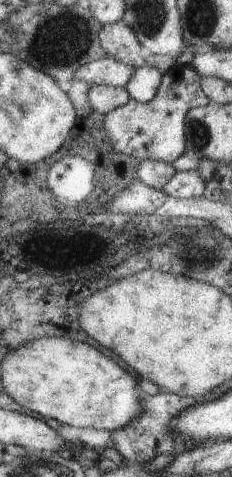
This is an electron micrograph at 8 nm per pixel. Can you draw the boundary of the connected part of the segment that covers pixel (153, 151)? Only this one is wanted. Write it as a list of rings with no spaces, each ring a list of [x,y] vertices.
[[[174,65],[163,73],[158,92],[147,103],[138,102],[131,98],[125,105],[106,113],[104,130],[111,140],[115,151],[133,156],[138,160],[157,160],[172,164],[186,150],[185,116],[190,109],[207,105],[210,99],[203,93],[200,79],[202,75],[190,65]]]

